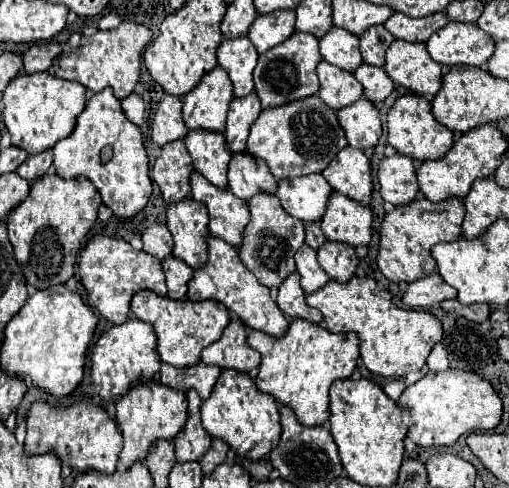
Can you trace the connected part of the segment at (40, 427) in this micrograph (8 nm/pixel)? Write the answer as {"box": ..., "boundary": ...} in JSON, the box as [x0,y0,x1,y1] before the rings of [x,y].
{"box":[26,398,122,472],"boundary":[[[82,398],[80,402],[68,406],[54,406],[46,400],[36,400],[30,406],[28,420],[26,420],[26,452],[28,454],[42,454],[52,450],[60,456],[62,462],[78,468],[80,472],[94,468],[100,472],[114,472],[118,454],[122,448],[122,432],[114,418],[108,416],[106,408],[96,406],[90,398]]]}

